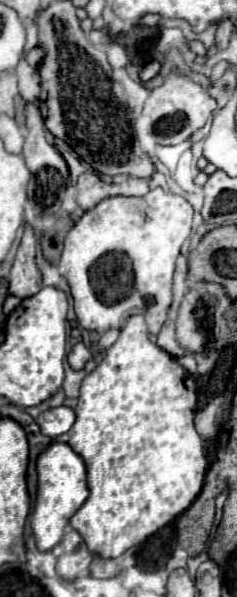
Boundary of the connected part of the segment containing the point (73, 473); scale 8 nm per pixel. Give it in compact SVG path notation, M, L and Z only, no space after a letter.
M53 441L37 459L37 473L39 473L39 487L35 509L31 515L33 537L39 551L51 551L63 537L65 525L75 515L75 511L87 501L87 477L85 477L85 463L83 459L67 445Z

